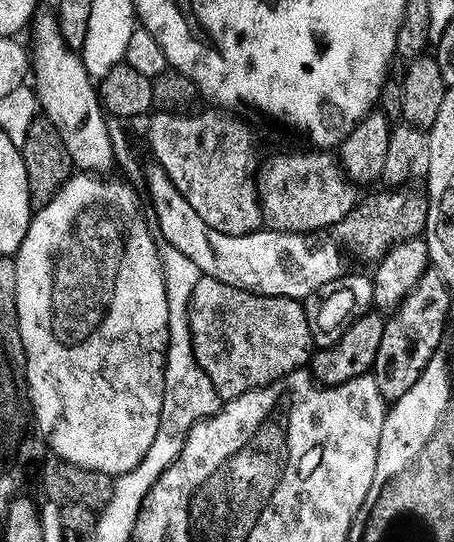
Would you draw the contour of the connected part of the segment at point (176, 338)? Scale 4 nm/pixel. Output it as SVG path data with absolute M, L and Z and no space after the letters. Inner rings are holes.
M176 297L171 301L170 338L167 356L167 371L164 374L164 398L162 420L158 436L147 453L146 460L156 460L156 476L163 477L179 459L192 428L201 420L213 418L220 411L222 403L210 378L197 364L193 351L193 336L189 320L189 299Z

